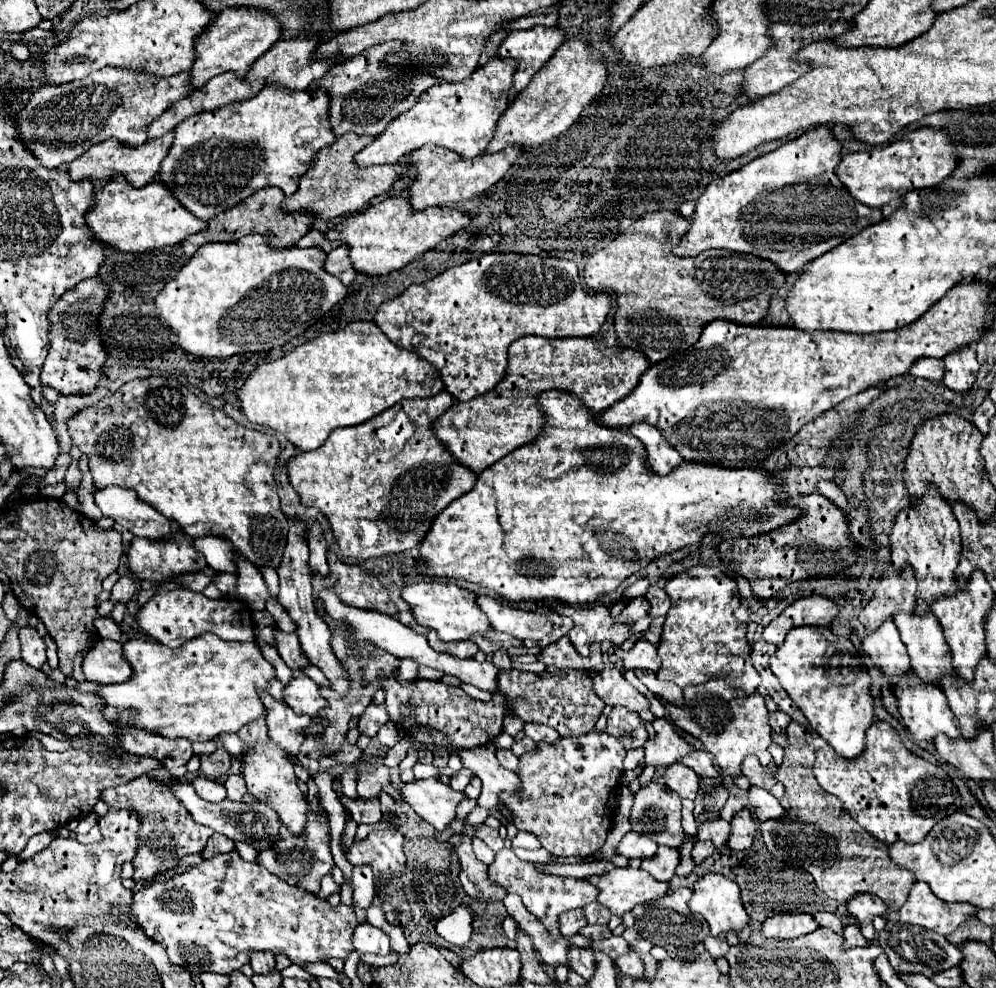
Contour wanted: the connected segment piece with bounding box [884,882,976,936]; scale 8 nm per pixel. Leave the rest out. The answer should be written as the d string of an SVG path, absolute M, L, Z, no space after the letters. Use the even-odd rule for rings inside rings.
M914 882L904 906L898 912L888 910L884 914L886 920L916 924L934 930L942 936L952 934L958 926L966 924L974 916L976 916L976 906L966 902L952 902L952 904L942 902L932 894L926 882Z

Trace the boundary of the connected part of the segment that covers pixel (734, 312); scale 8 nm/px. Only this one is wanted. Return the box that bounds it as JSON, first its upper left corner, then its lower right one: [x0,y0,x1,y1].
[584,212,784,362]

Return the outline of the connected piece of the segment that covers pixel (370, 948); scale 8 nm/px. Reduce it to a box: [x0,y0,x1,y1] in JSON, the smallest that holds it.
[354,924,390,956]

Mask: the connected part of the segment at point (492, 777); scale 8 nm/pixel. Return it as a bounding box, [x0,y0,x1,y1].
[454,746,522,808]

